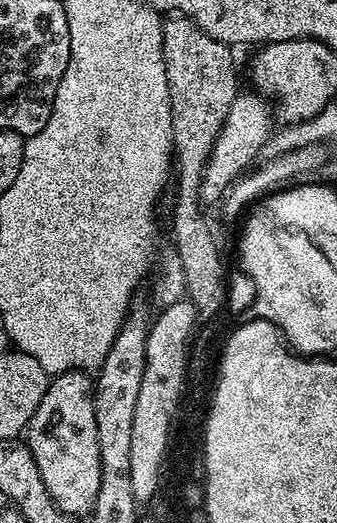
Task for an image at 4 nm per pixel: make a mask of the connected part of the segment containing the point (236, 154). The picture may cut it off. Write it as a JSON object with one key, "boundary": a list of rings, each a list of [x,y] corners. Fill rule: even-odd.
{"boundary":[[[242,90],[231,101],[231,109],[227,109],[227,119],[223,121],[223,129],[219,129],[219,137],[215,137],[211,157],[203,169],[202,204],[220,204],[224,200],[229,188],[254,166],[253,158],[264,149],[265,142],[273,131],[274,108],[264,94],[253,91]]]}

